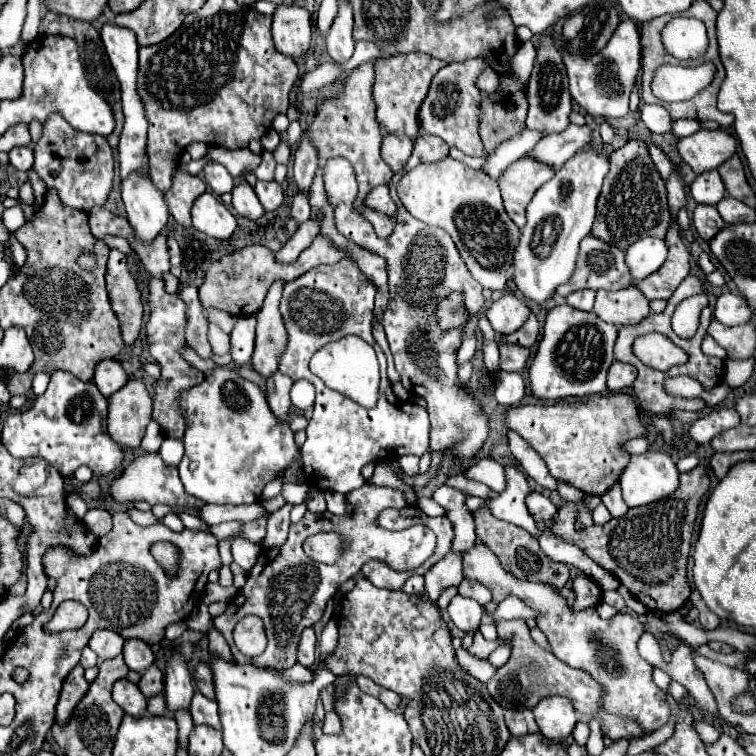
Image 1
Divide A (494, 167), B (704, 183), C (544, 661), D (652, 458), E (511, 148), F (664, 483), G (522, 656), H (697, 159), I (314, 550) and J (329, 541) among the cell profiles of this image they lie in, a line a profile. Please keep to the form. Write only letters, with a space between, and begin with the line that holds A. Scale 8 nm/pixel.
A E
B
C G
D F
H
I J

